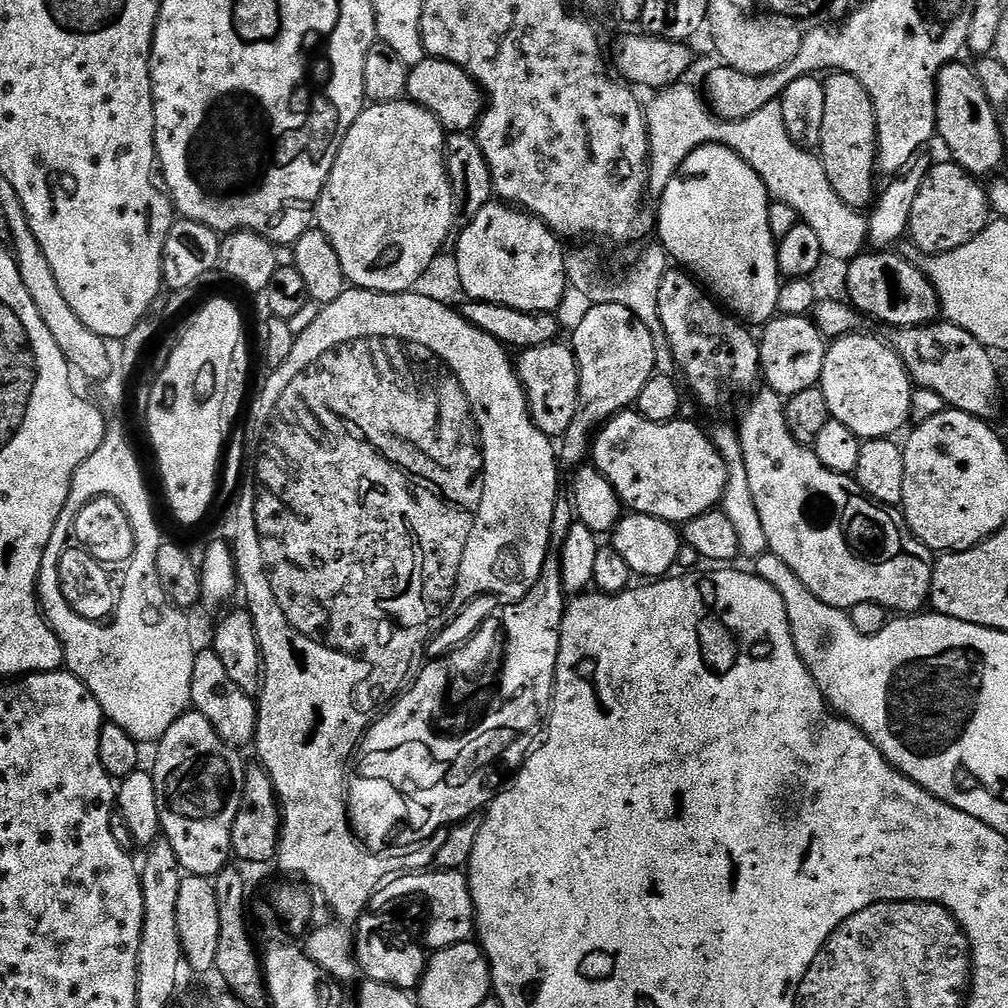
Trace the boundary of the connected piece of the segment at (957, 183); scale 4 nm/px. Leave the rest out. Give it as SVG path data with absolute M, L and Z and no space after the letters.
M947 163L931 165L922 182L922 190L918 190L914 210L910 210L907 235L910 240L912 236L920 254L940 256L944 252L958 250L958 246L966 246L970 238L982 234L984 227L990 223L988 193L985 185L959 164Z

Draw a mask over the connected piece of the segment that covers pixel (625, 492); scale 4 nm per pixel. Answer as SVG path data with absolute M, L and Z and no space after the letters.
M625 410L597 431L590 449L591 463L614 486L625 509L683 526L723 501L726 462L722 462L711 435L684 419L655 424L635 410Z

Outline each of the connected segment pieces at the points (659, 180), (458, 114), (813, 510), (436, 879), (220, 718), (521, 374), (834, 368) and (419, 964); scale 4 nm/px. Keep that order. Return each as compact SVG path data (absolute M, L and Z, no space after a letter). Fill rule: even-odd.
M677 82L671 88L657 91L653 96L656 97L646 104L648 186L653 193L663 192L665 186L670 182L670 178L674 178L678 166L682 166L682 162L686 162L686 158L694 149L701 148L703 144L721 144L738 153L759 174L773 201L786 202L786 206L791 206L794 209L803 224L810 226L810 230L818 233L818 242L822 242L822 250L829 261L847 262L865 251L868 241L867 215L861 214L846 202L842 202L842 198L838 198L838 194L834 194L834 186L830 186L830 182L826 178L826 170L822 166L819 155L807 148L800 148L790 138L790 134L786 134L786 122L782 122L782 106L779 100L770 102L770 106L762 106L762 110L750 114L750 118L722 120L708 107L705 97L687 82Z
M425 58L422 62L411 65L406 82L406 96L412 103L425 108L444 128L445 133L471 133L480 123L486 103L479 86L466 74L462 66L454 66L454 62L446 62L435 58Z
M771 390L763 391L757 391L755 393L757 396L749 402L748 409L741 414L738 431L742 446L742 458L746 462L746 475L750 482L750 498L754 498L754 506L758 506L758 518L762 518L762 530L766 530L768 552L771 555L777 556L782 562L786 562L786 566L790 566L790 570L794 570L794 574L798 574L802 586L806 586L806 590L810 590L810 594L814 594L832 608L850 610L862 602L874 602L875 604L881 604L883 608L889 610L895 610L897 608L897 613L900 614L919 613L923 609L920 607L923 604L925 607L929 603L932 595L932 565L934 563L932 549L925 546L909 530L908 524L904 521L903 511L899 507L877 504L875 500L870 499L860 489L859 484L856 483L851 475L843 472L835 472L826 466L822 466L822 462L816 456L815 451L807 444L798 443L794 438L794 434L790 434L790 430L786 426L786 418L784 417L785 401L782 397Z
M431 870L432 872L409 871L385 883L372 896L371 907L384 910L387 904L395 900L408 900L417 896L428 903L428 940L429 949L449 948L455 944L466 944L473 939L476 931L476 911L470 894L467 875L463 871ZM412 872L412 873L411 873Z
M211 650L197 651L194 658L194 678L190 682L190 694L192 695L191 707L201 712L214 726L218 738L222 738L227 744L231 744L237 750L251 745L256 738L256 709L257 701L238 690L238 685L226 674L222 667L222 661L218 654Z
M557 342L546 346L525 348L519 353L519 356L515 361L516 376L528 399L528 412L532 415L534 426L538 426L538 430L542 430L542 434L546 434L550 438L563 438L566 430L570 430L570 422L574 422L574 414L580 404L580 371L575 352L567 343Z
M860 335L841 336L839 340L833 340L828 344L828 353L824 359L818 386L826 398L829 417L842 422L842 426L847 426L861 441L892 438L904 423L909 423L914 385L895 348L885 341L884 345L876 336Z
M365 914L354 924L354 955L356 967L364 980L386 982L386 986L394 986L405 990L415 990L420 986L424 976L424 968L428 964L429 953L425 945L416 941L416 936L404 924L392 920L387 924L383 915Z

